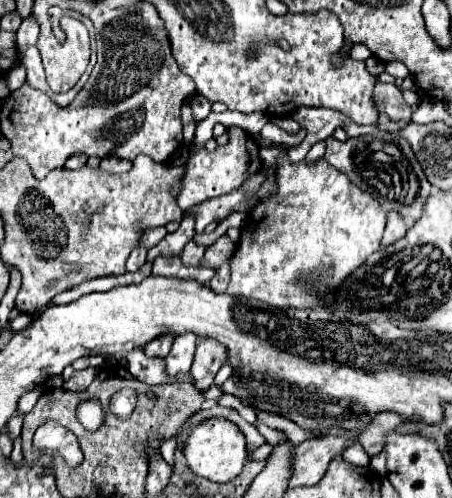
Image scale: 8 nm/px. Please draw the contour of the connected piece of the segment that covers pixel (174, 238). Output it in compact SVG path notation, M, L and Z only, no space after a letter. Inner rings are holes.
M186 214L184 220L180 222L180 228L174 234L166 234L161 244L157 244L148 251L146 261L152 263L154 258L158 258L158 256L180 254L184 244L192 238L194 238L194 216Z

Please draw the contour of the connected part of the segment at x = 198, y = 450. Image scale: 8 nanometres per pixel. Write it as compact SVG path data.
M216 416L198 426L192 426L190 434L186 438L186 444L182 448L182 454L186 458L188 468L194 474L204 476L212 482L230 482L232 478L236 478L246 462L246 456L248 456L244 434L222 416Z

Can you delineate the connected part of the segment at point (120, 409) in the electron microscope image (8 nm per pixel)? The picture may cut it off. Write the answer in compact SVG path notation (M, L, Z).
M124 388L115 394L110 401L110 411L120 419L128 419L135 409L137 396L133 389Z

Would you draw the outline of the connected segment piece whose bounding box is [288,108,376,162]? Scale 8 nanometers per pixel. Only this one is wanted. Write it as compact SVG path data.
M298 108L292 112L292 118L308 130L304 142L298 148L292 148L288 152L292 162L302 162L304 156L308 154L308 150L316 144L326 140L328 136L332 136L332 132L342 126L346 130L348 136L362 136L368 134L376 128L376 124L372 126L360 126L356 122L352 122L350 118L346 118L342 112L330 110L330 108Z

